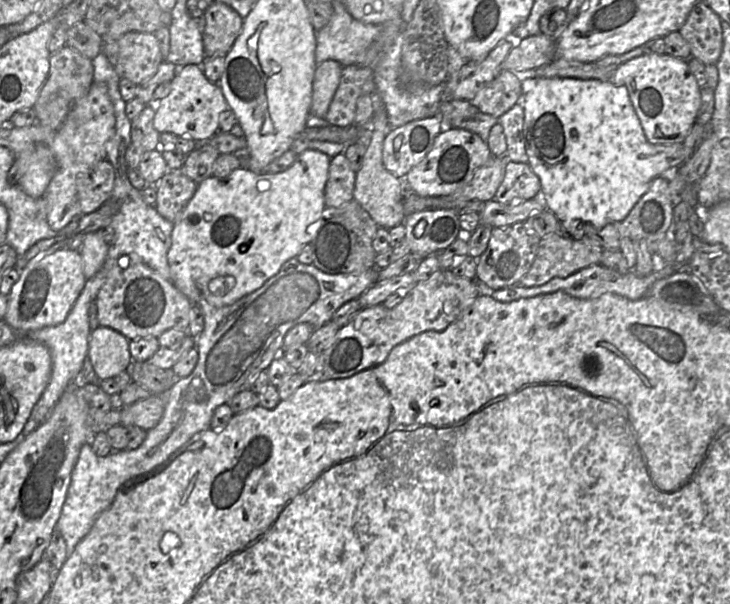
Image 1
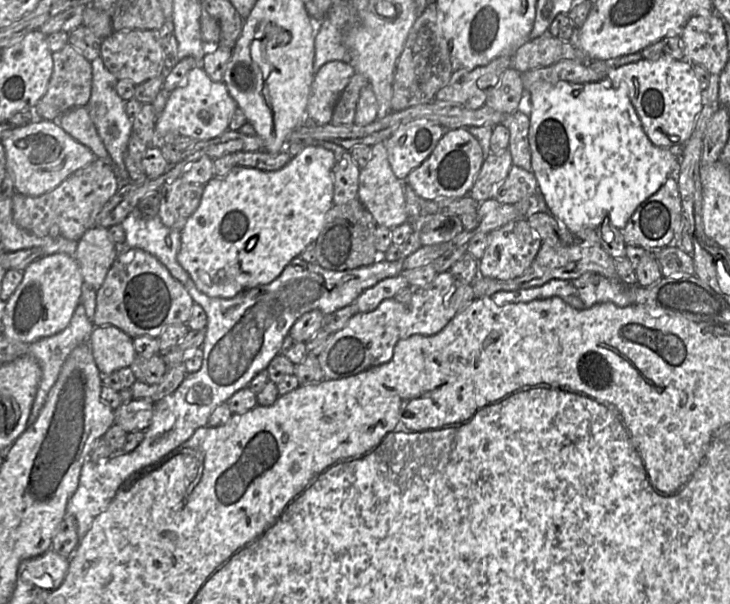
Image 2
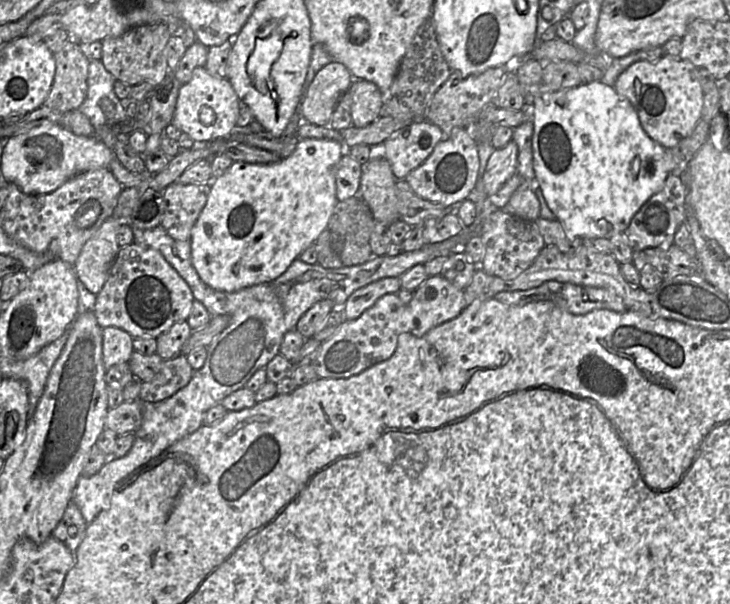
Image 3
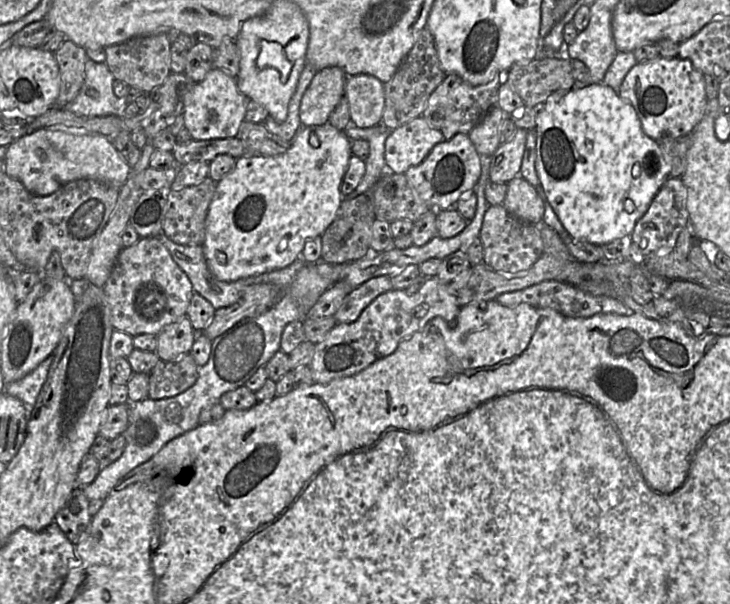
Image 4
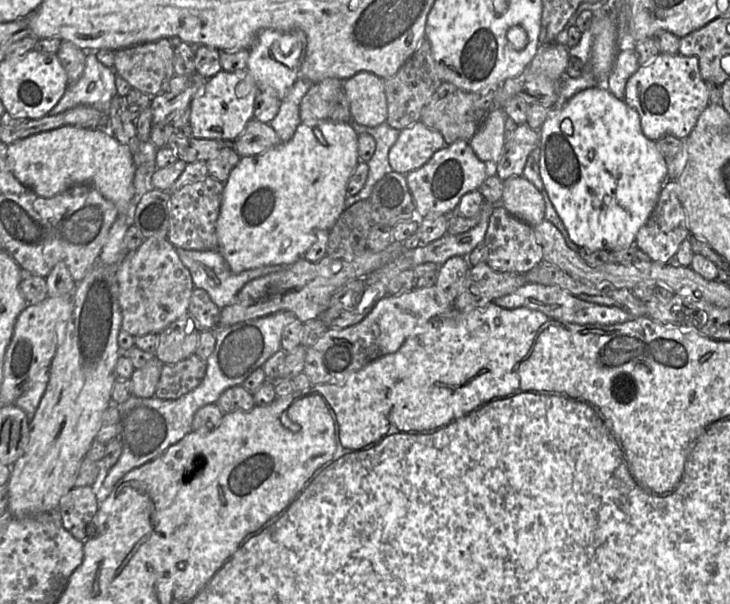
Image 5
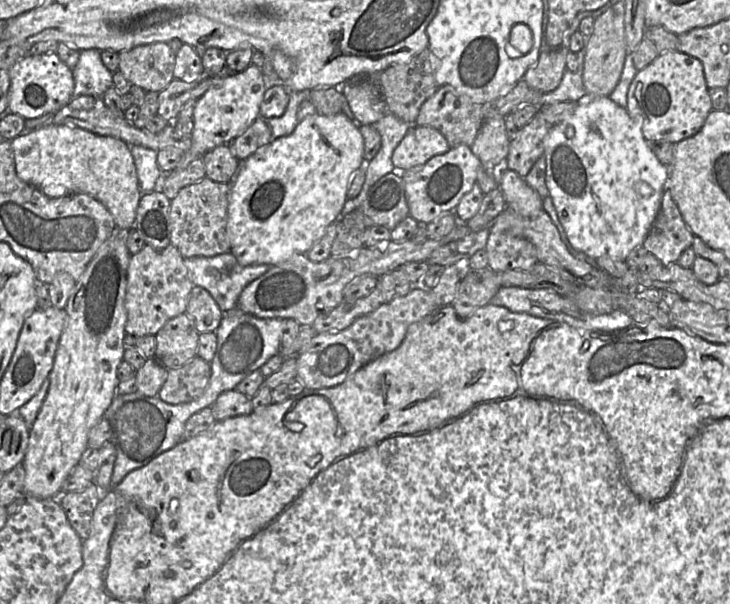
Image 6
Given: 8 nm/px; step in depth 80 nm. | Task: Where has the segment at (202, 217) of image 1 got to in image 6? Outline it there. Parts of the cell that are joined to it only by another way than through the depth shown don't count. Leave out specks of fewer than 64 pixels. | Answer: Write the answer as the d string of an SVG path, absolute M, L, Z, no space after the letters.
M343 112L326 116L307 116L287 136L273 139L245 160L240 160L236 177L230 184L226 233L230 253L242 266L281 264L294 255L306 254L325 234L347 200L350 177L364 160L364 139L360 128Z

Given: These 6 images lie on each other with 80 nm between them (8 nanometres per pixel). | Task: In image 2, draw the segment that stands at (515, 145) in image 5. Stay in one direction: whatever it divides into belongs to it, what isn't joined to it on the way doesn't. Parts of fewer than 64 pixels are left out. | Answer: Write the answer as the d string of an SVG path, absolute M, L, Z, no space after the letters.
M509 149L500 153L490 153L477 174L468 195L480 202L480 204L483 201L495 198L512 165Z

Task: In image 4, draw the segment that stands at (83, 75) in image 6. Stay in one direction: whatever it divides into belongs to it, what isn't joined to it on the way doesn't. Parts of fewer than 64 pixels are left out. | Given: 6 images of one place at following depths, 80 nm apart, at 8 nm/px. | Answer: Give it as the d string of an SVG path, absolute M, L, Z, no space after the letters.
M89 58L85 65L84 83L78 95L63 109L87 117L125 116L125 97L115 95L114 79L105 62L97 63Z

